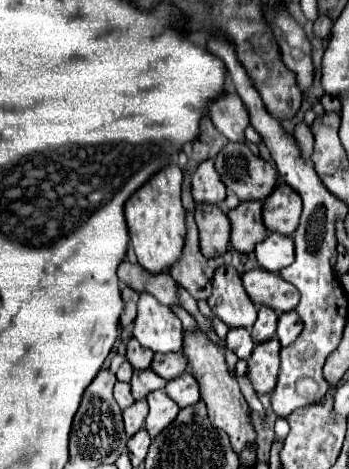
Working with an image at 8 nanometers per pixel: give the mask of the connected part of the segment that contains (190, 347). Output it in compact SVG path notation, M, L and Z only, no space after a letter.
M199 329L197 333L189 333L185 331L185 357L189 359L189 369L195 375L197 383L199 383L199 391L201 391L201 399L205 401L207 409L209 409L209 419L215 427L223 429L229 439L231 445L237 453L241 453L243 449L255 445L257 433L251 425L251 415L249 415L249 405L243 399L241 391L239 391L239 383L235 377L229 375L229 369L225 365L225 357L223 357L223 349L213 345L207 335Z

